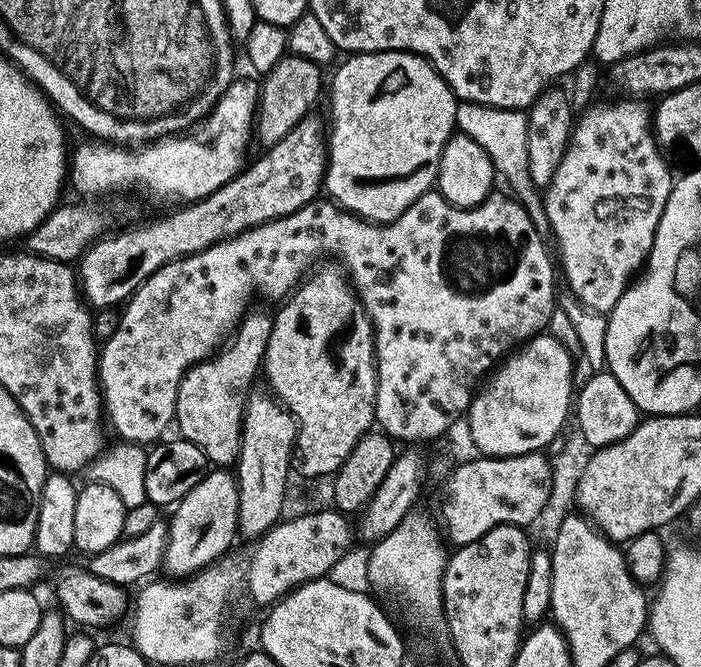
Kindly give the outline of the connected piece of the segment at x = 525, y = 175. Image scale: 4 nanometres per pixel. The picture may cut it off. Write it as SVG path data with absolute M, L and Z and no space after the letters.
M461 103L456 110L456 127L463 135L474 138L482 150L491 158L501 177L508 179L508 184L513 188L524 209L528 213L536 212L536 216L544 211L544 201L533 187L530 166L530 151L527 145L528 118L524 112L507 112L501 108L484 108L480 104Z

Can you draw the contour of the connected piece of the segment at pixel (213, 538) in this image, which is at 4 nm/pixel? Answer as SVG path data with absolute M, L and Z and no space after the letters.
M228 470L209 471L204 480L175 505L172 514L163 571L169 572L172 578L194 576L233 551L232 543L240 532L240 485L237 477Z

